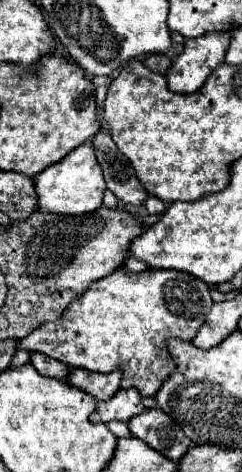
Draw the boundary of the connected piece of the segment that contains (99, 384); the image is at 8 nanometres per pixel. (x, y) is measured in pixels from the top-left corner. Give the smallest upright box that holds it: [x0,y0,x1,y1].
[67,369,121,401]

